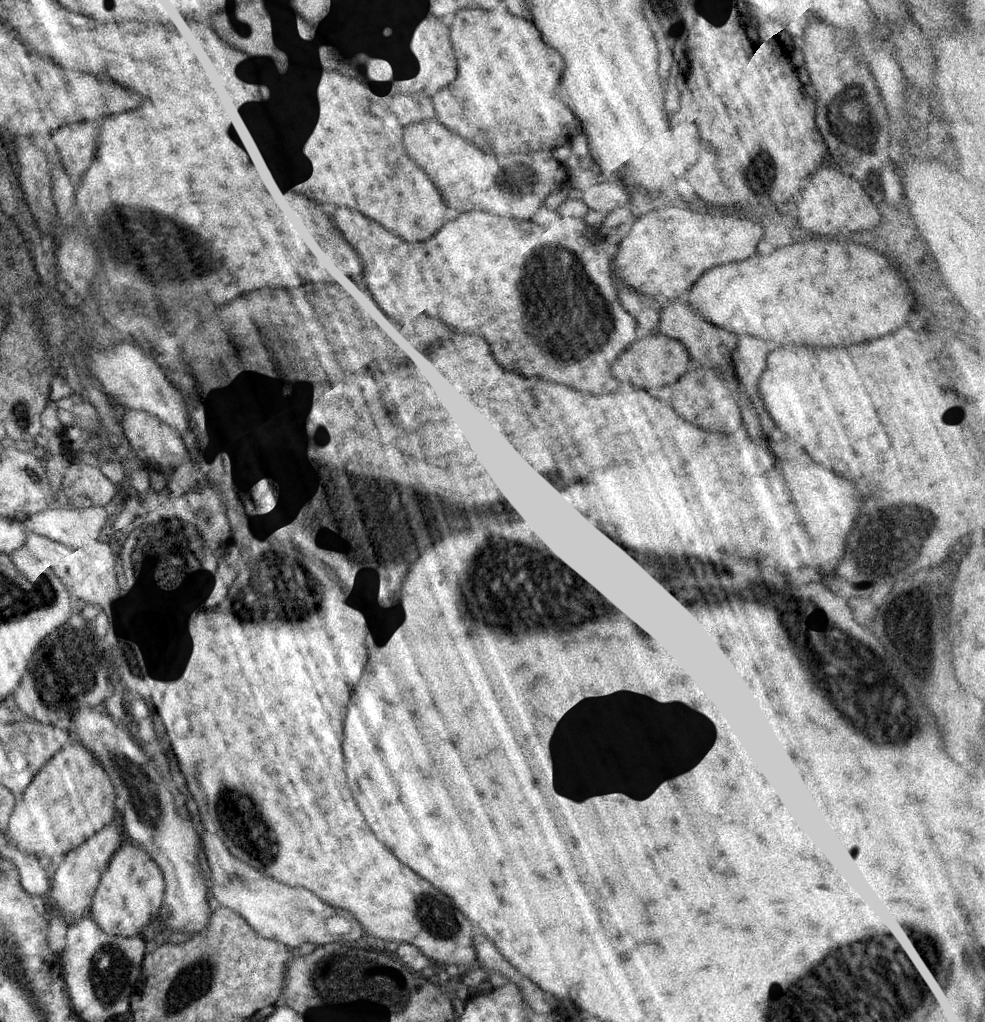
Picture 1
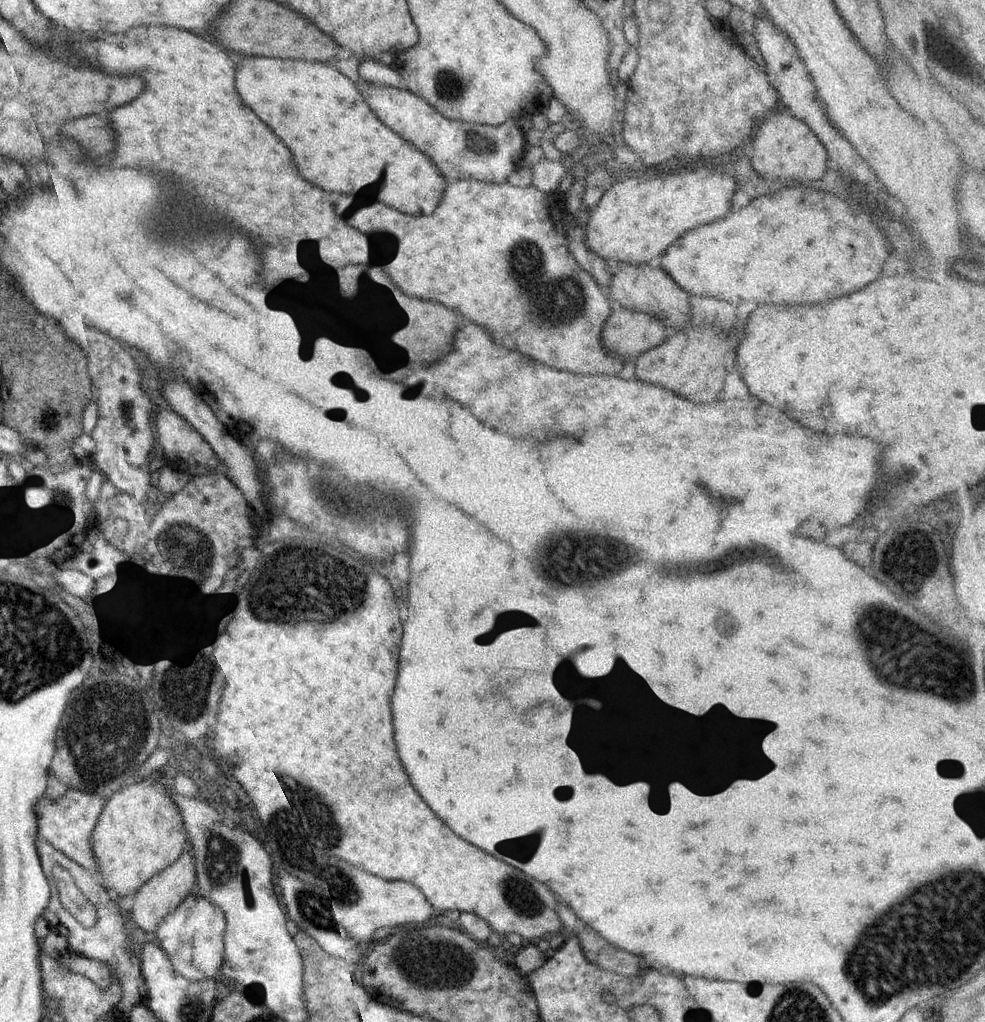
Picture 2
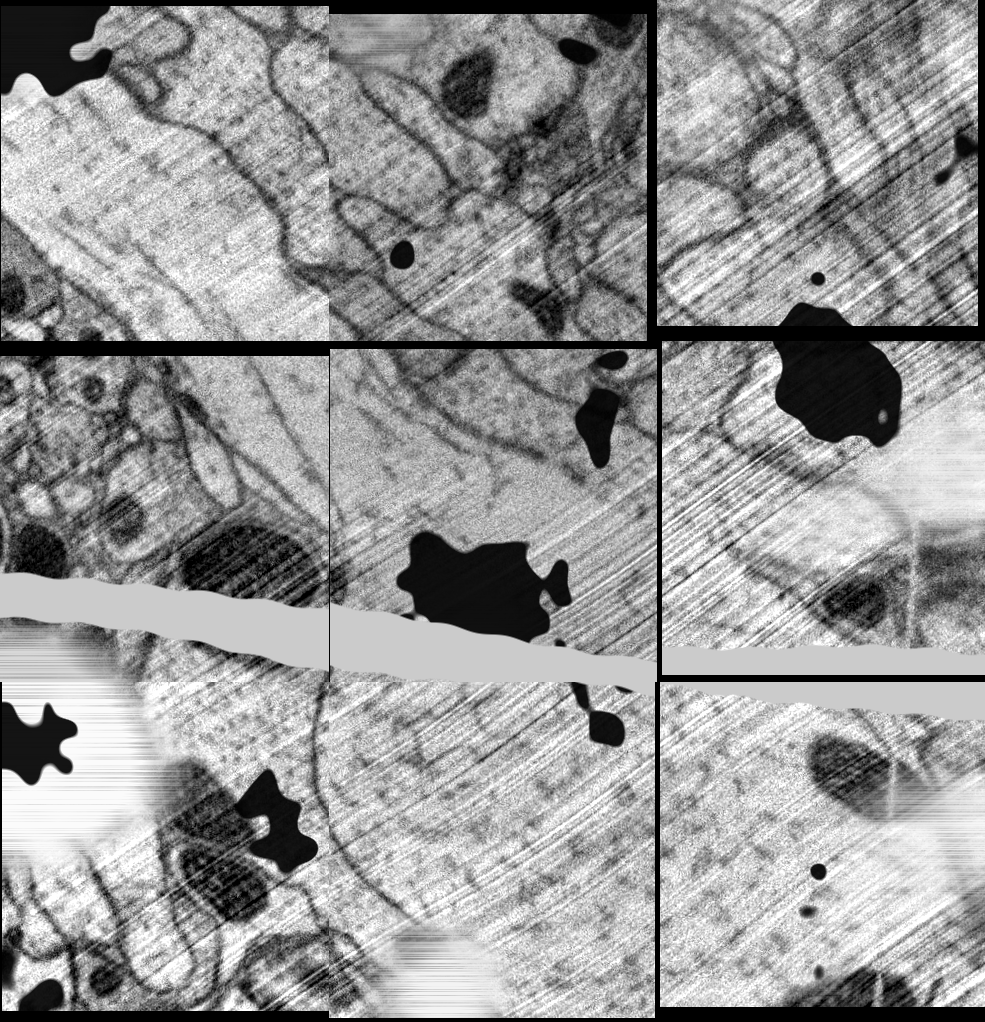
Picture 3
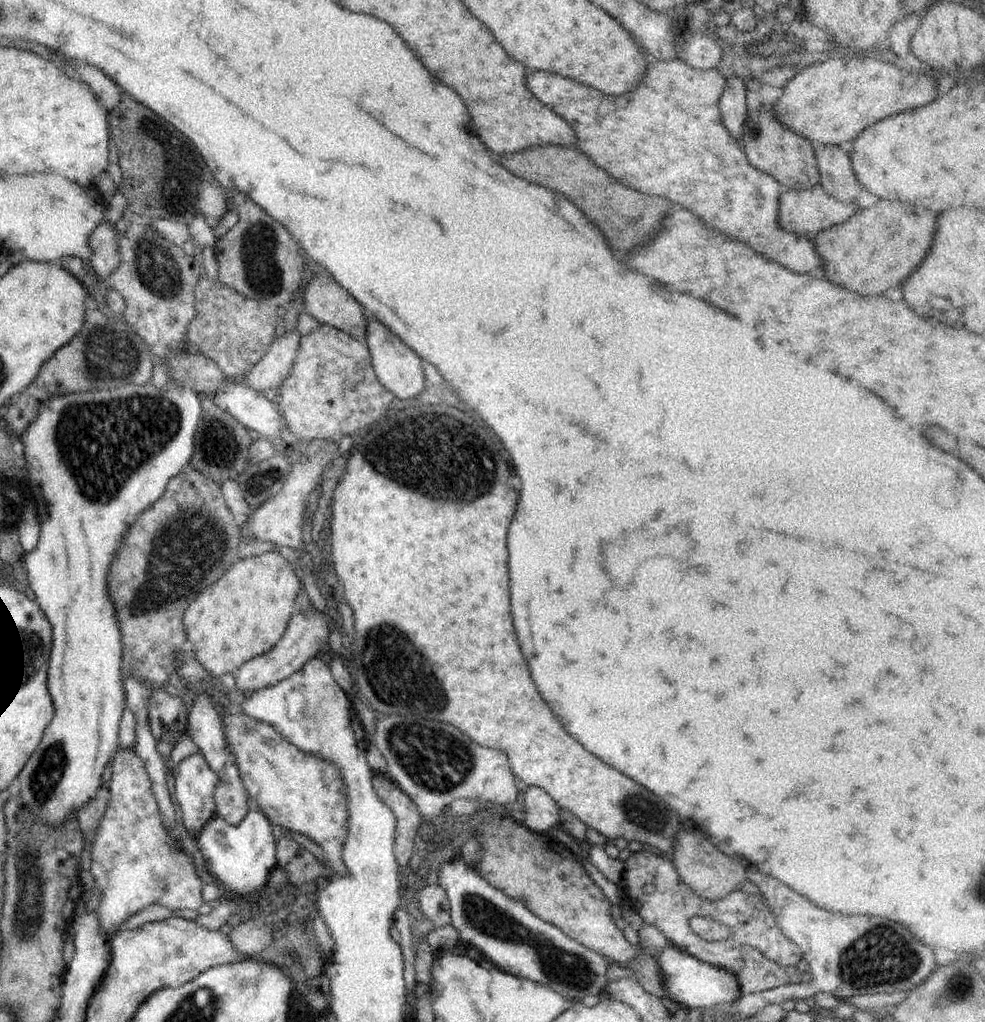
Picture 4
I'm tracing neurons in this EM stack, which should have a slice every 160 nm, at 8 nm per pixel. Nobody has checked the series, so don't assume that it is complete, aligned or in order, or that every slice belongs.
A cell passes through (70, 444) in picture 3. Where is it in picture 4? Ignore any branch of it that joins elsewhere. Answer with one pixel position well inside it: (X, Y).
(235, 332)

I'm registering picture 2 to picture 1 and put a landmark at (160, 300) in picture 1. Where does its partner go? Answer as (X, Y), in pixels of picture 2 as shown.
(167, 293)

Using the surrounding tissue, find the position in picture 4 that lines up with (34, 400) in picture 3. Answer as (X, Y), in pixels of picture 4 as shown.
(206, 295)

